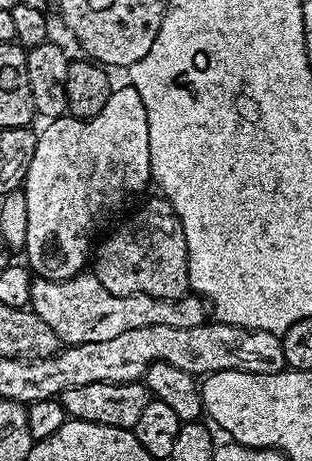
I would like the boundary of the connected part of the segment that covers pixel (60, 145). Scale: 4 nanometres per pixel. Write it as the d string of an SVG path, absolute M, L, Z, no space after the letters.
M131 86L125 88L117 87L110 94L110 102L106 102L102 114L98 114L89 120L76 120L67 114L43 125L44 129L39 129L34 146L34 158L30 162L30 170L24 179L22 191L26 194L26 242L24 243L23 255L28 255L26 264L37 277L46 280L69 280L71 276L79 276L85 271L90 260L90 253L94 248L92 240L92 227L96 224L96 215L103 210L107 204L124 204L131 196L136 196L152 180L152 167L150 166L150 126L146 118L146 106L142 106L142 98L138 90Z

